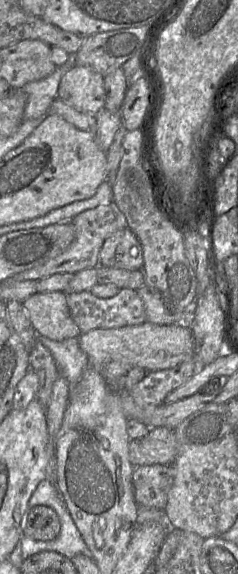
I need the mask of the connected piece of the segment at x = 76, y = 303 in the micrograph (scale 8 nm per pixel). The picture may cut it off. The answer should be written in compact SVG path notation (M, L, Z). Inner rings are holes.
M120 289L111 298L98 298L90 291L68 294L70 315L82 333L147 322L143 301L137 290Z

